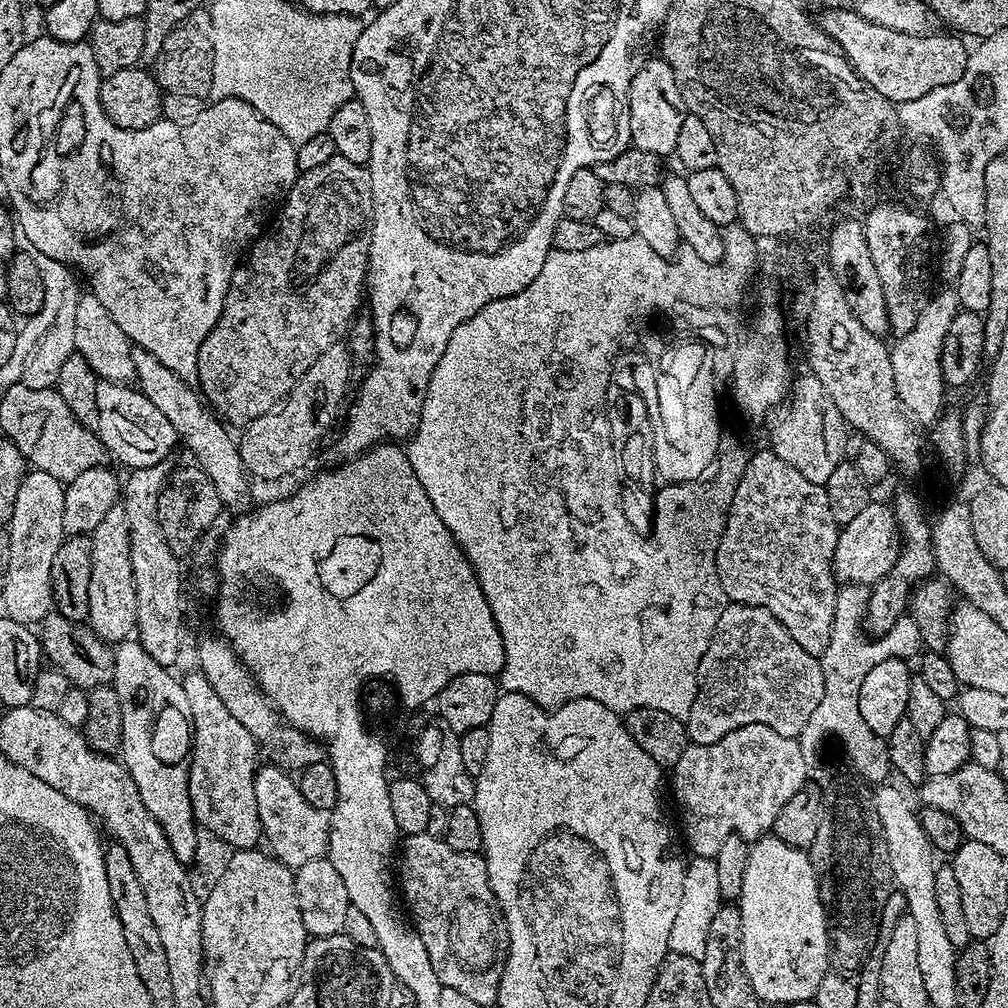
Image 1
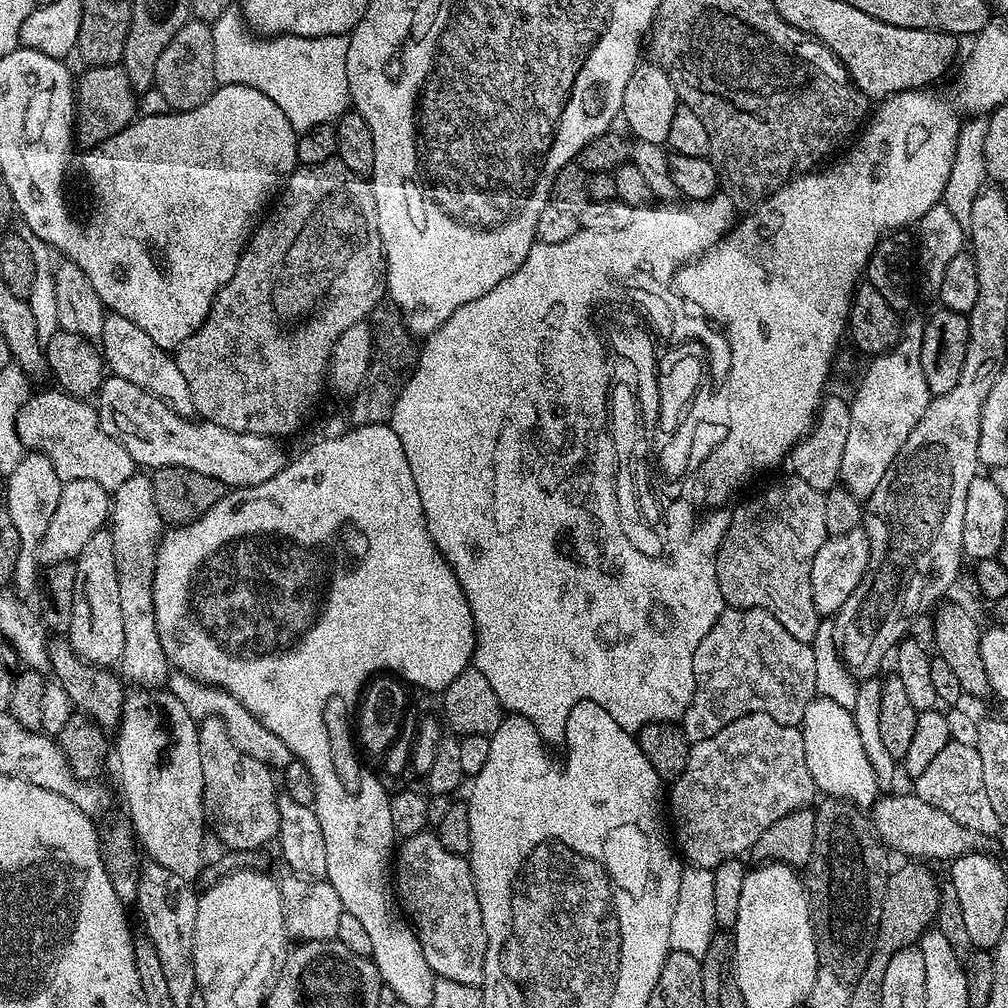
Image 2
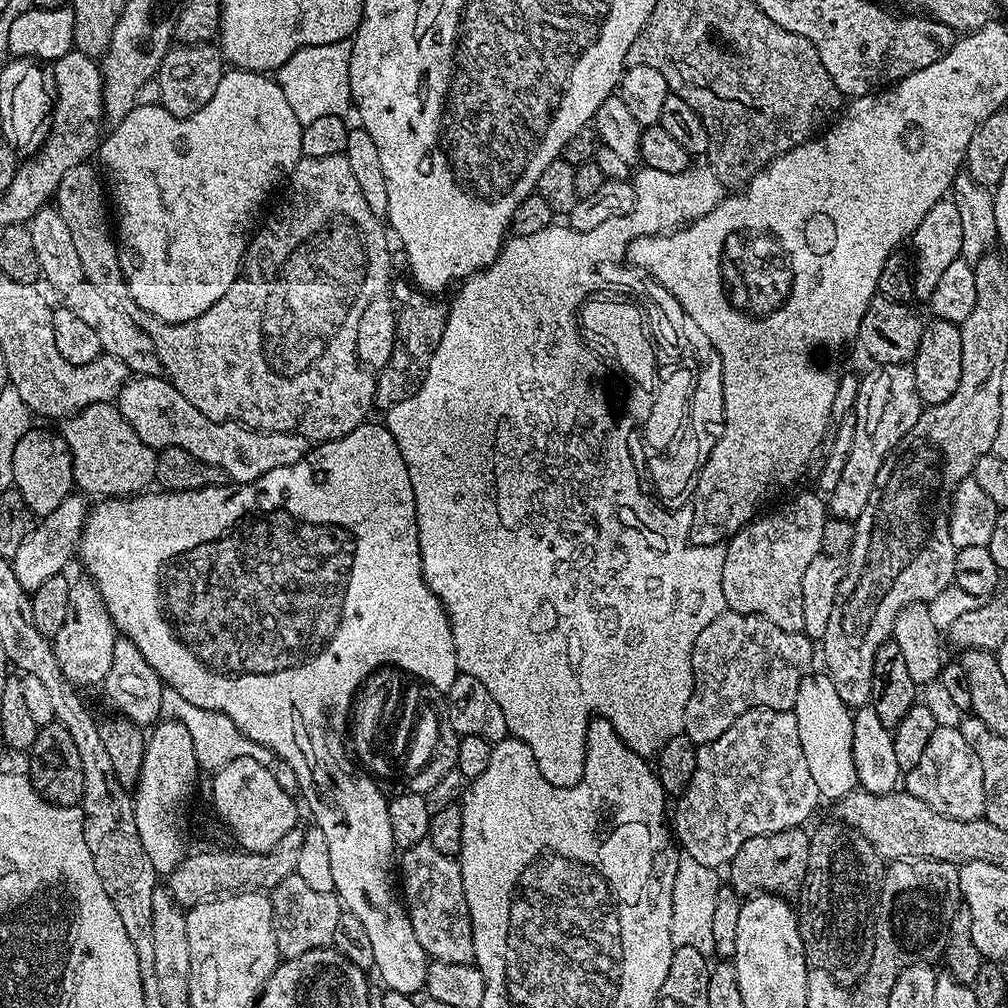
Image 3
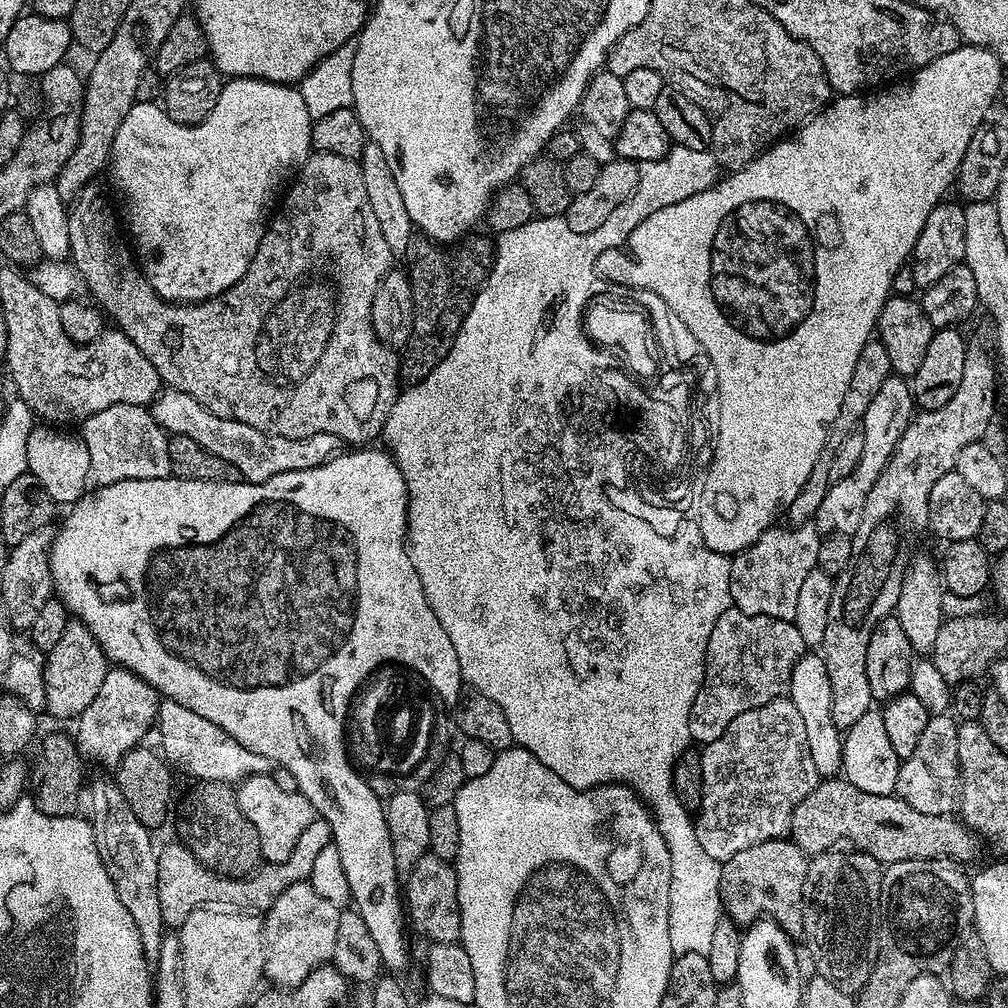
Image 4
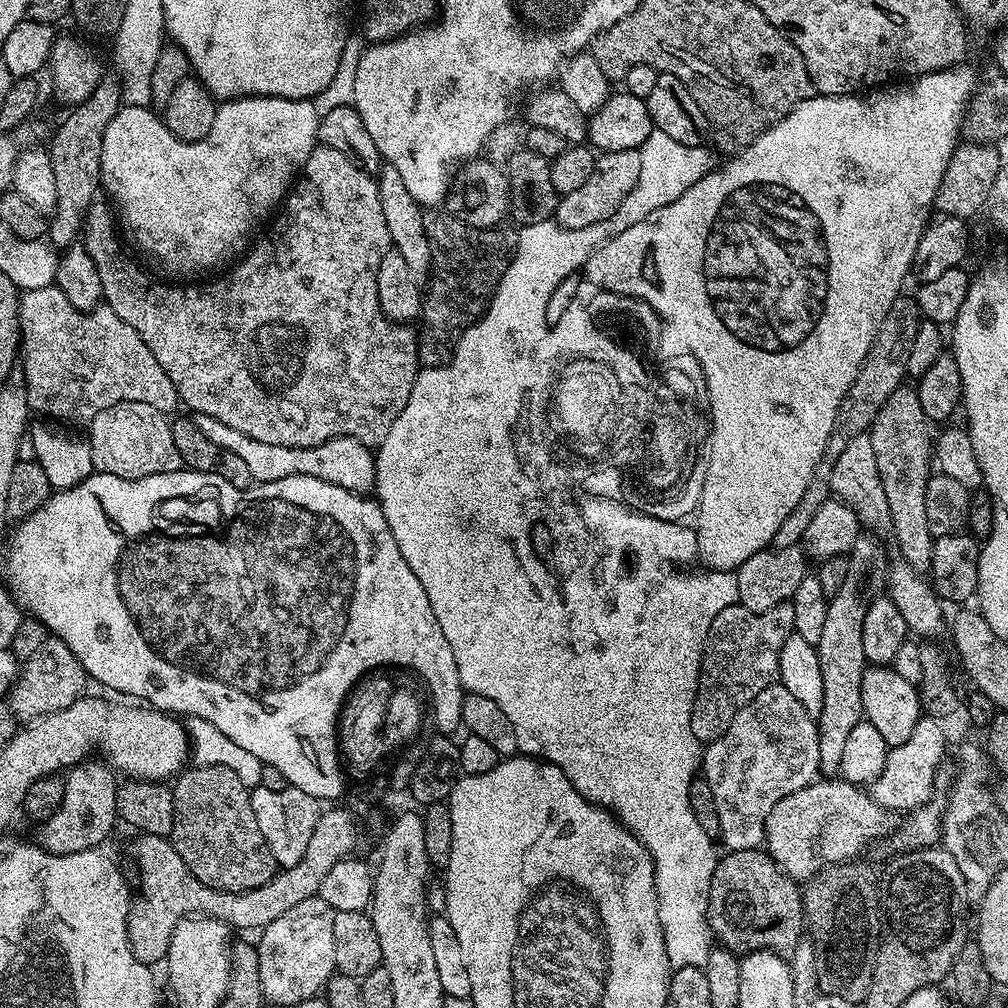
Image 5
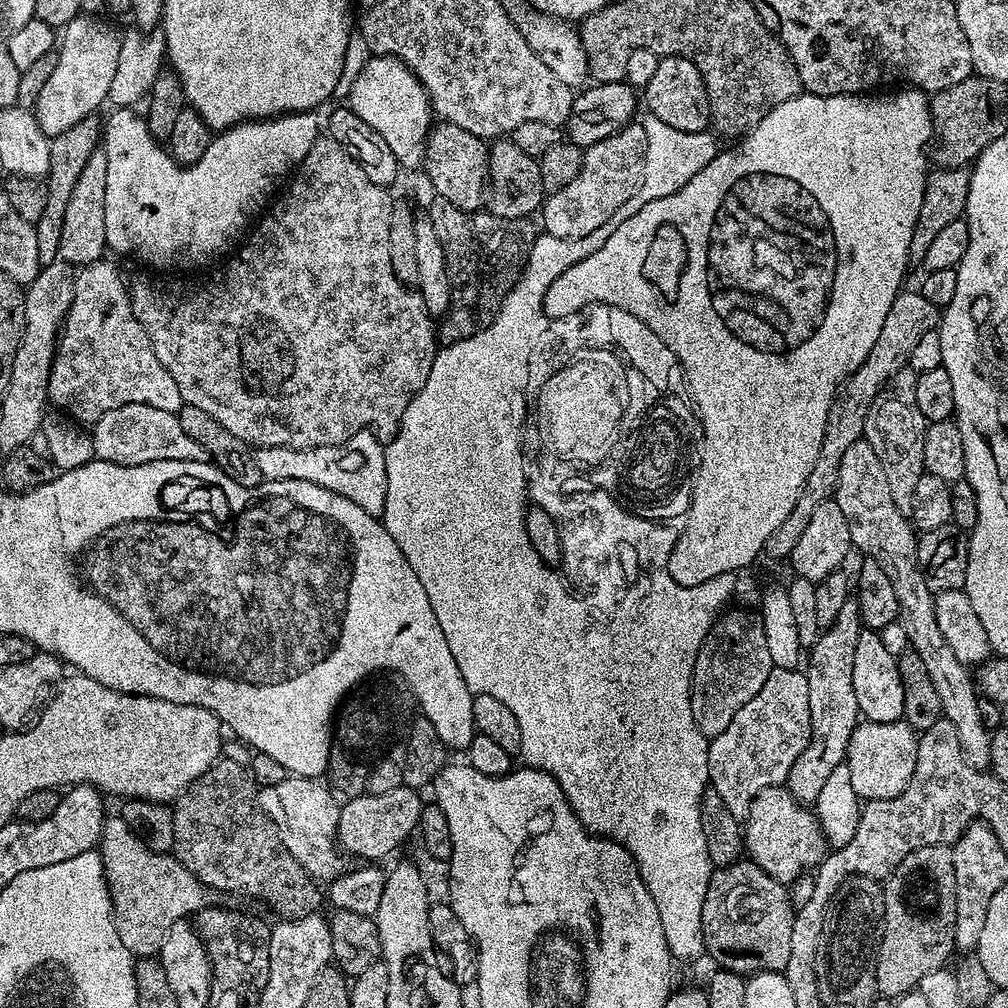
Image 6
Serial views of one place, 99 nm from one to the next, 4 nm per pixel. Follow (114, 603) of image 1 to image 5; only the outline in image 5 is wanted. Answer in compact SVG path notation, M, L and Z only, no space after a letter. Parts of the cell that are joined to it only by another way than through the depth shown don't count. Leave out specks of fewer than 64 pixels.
M59 638L49 639L47 645L34 658L30 658L20 669L11 692L6 699L15 714L17 721L35 722L43 716L66 710L81 696L85 695L84 683L90 677L85 672L82 662L78 660L70 646Z

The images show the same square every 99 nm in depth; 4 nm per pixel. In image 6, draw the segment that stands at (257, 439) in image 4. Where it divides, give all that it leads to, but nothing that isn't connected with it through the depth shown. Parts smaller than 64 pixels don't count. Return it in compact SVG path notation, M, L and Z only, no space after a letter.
M372 432L354 434L345 444L317 448L270 446L256 448L256 461L265 480L301 480L314 482L334 494L342 494L354 506L362 506L366 514L383 517L386 506L385 445Z

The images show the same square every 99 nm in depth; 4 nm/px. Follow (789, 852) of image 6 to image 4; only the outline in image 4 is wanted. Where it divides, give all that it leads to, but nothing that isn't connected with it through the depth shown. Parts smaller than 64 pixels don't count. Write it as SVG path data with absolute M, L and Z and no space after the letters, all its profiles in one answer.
M843 778L821 779L817 788L798 803L792 812L790 839L805 854L827 852L845 840L845 845L869 852L881 865L903 860L972 860L980 852L982 841L955 815L922 814L899 796L879 796L858 790Z

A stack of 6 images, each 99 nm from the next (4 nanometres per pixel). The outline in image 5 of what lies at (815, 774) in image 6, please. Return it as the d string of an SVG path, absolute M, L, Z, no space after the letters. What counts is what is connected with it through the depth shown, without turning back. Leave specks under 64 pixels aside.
M861 534L856 539L847 557L850 570L846 570L842 586L838 586L836 593L829 599L822 638L818 638L815 645L822 670L823 693L818 727L821 744L820 772L824 774L839 773L850 730L858 726L864 714L862 674L866 661L862 650L862 622L866 618L870 602L885 591L890 565L890 557L884 553L883 546L868 534Z

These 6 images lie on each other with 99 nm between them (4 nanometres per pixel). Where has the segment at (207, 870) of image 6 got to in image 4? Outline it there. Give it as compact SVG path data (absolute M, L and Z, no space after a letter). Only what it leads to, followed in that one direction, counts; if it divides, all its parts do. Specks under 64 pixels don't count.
M201 780L180 808L179 839L188 845L194 858L220 876L249 876L261 867L258 830L242 814L236 788L222 781Z

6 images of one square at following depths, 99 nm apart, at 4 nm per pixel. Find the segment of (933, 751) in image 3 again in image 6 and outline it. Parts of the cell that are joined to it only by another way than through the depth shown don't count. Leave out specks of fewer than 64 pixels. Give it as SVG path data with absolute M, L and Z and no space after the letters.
M903 718L885 724L873 720L857 723L846 757L854 794L864 802L889 800L902 794L914 774L917 741L916 729Z

